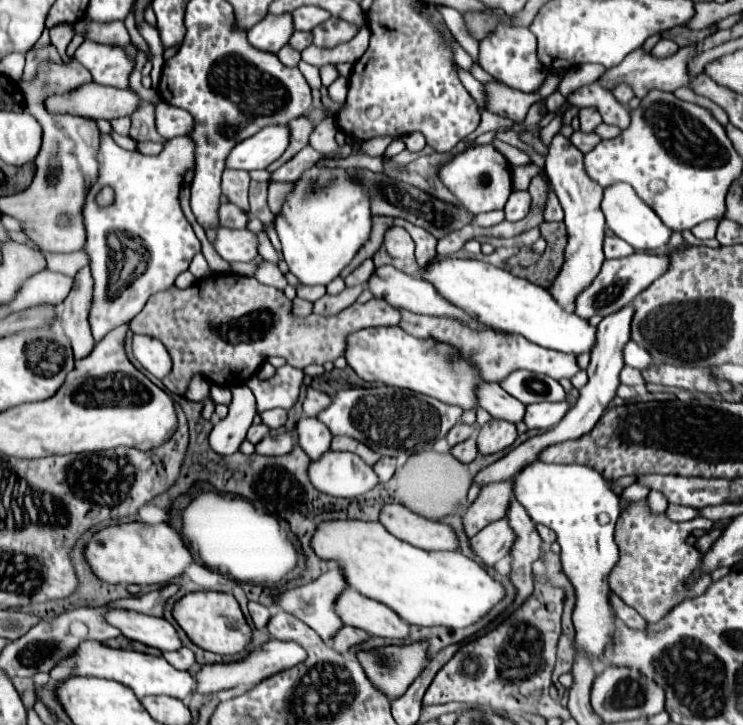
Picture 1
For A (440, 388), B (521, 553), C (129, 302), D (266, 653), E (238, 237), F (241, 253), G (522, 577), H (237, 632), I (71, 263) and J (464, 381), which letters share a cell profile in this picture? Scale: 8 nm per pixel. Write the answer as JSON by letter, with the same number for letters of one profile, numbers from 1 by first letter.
{"A":1,"B":2,"C":3,"D":4,"E":5,"F":5,"G":2,"H":6,"I":7,"J":1}

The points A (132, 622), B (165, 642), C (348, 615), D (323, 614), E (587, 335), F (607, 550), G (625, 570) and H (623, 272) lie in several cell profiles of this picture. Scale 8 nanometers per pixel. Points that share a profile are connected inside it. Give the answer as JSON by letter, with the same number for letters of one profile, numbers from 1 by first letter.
{"A":1,"B":1,"C":2,"D":3,"E":4,"F":5,"G":6,"H":7}

